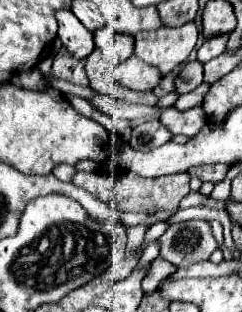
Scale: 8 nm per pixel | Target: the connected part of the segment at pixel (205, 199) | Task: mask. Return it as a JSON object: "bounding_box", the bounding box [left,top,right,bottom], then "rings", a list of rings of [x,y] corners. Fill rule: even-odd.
{"bounding_box":[175,191,226,213],"rings":[[[191,191],[181,200],[179,209],[175,211],[175,213],[183,209],[196,206],[226,211],[225,201],[217,201],[212,199],[210,196],[205,196],[199,192]]]}

